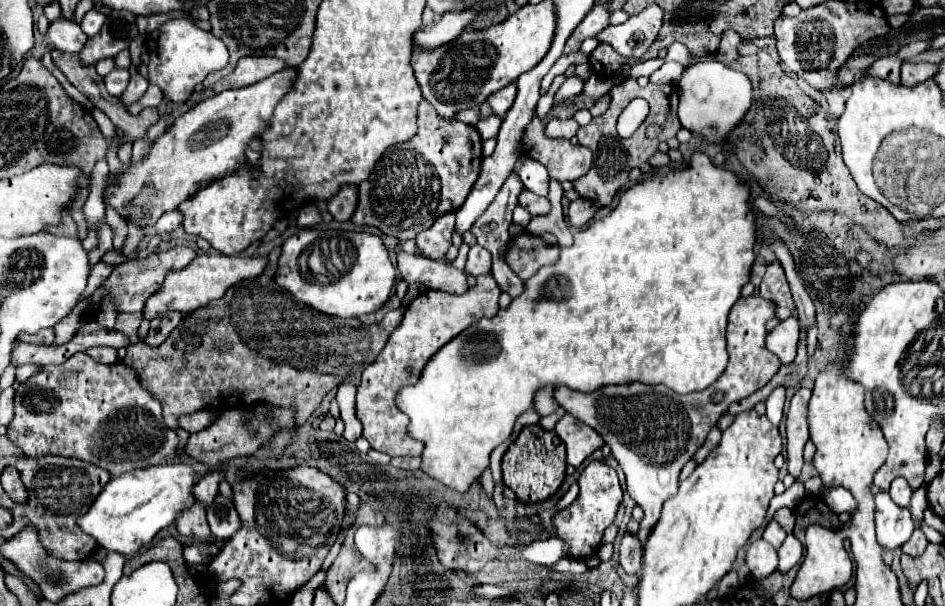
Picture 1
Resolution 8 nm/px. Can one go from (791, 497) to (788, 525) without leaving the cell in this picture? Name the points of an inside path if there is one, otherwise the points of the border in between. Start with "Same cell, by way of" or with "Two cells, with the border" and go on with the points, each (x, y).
Two cells, with the border (773, 518), (774, 513), (778, 509), (781, 509), (782, 507), (789, 507), (791, 509), (794, 509)

